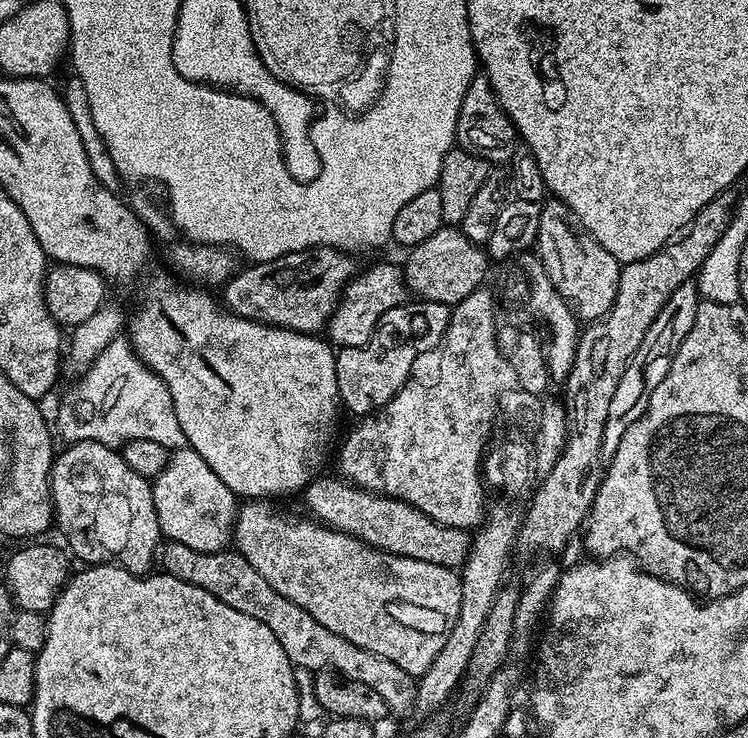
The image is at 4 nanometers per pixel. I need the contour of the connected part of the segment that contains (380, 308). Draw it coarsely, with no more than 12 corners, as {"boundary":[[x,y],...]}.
{"boundary":[[399,263],[349,280],[328,319],[337,349],[366,346],[409,303]]}

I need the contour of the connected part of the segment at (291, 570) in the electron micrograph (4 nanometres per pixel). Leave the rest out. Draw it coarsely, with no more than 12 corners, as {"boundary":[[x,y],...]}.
{"boundary":[[260,498],[235,551],[326,630],[430,670],[460,572]]}

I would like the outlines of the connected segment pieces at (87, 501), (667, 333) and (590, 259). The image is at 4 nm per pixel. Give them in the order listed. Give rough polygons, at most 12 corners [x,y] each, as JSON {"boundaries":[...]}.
{"boundaries":[[[93,440],[50,473],[54,524],[84,566],[151,573],[149,477]],[[695,283],[670,294],[610,402],[602,458],[642,418],[666,378],[701,299]],[[545,199],[534,251],[581,321],[618,294],[620,261],[560,200]]]}

